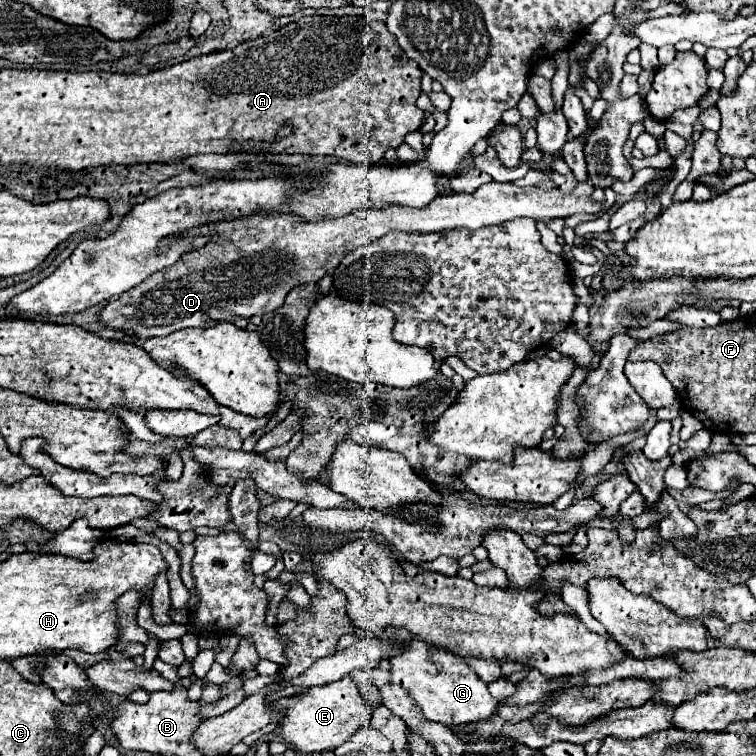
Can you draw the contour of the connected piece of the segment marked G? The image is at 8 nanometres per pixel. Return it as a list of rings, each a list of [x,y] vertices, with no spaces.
[[[410,641],[400,657],[390,659],[390,681],[400,685],[420,707],[428,721],[438,721],[448,727],[464,727],[488,719],[498,701],[488,693],[486,683],[460,657],[446,649],[428,649],[424,641]]]

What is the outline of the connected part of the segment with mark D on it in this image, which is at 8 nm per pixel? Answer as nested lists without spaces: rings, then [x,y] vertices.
[[[486,183],[476,193],[448,193],[436,197],[424,209],[412,209],[402,205],[390,205],[386,209],[356,209],[344,217],[324,217],[318,221],[300,221],[298,215],[284,213],[284,215],[248,215],[240,219],[230,219],[228,223],[220,225],[220,241],[212,239],[204,247],[192,249],[180,257],[172,267],[152,273],[140,285],[128,289],[118,299],[108,301],[106,307],[100,311],[100,323],[108,325],[108,329],[124,331],[132,339],[150,339],[156,335],[168,335],[172,331],[204,325],[206,319],[214,321],[230,321],[234,315],[252,317],[270,313],[284,303],[284,297],[290,289],[302,283],[316,283],[324,275],[332,275],[340,261],[356,247],[368,245],[378,241],[390,231],[406,231],[406,233],[436,233],[444,229],[480,229],[486,225],[496,225],[502,221],[512,221],[516,217],[530,217],[536,221],[550,221],[556,217],[570,217],[576,213],[598,213],[604,207],[604,201],[594,201],[592,197],[576,197],[574,193],[562,193],[558,187],[540,189],[532,187],[518,187],[516,183]]]

